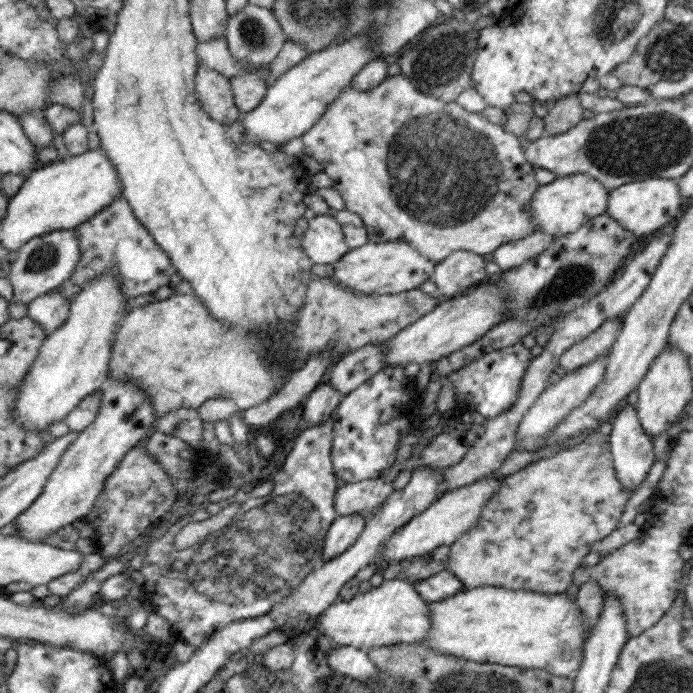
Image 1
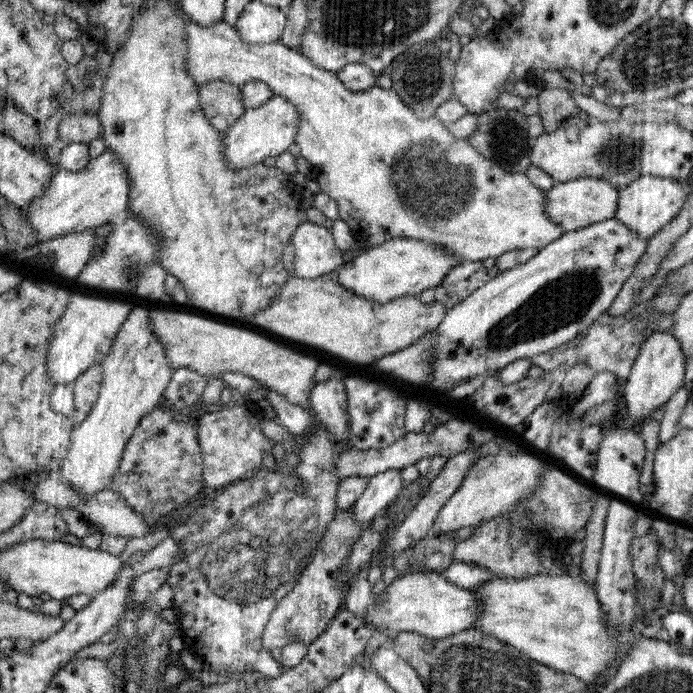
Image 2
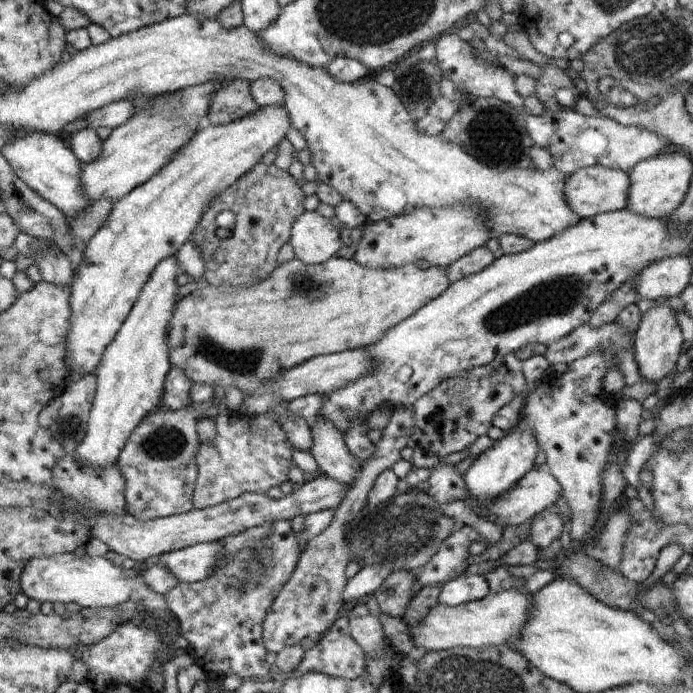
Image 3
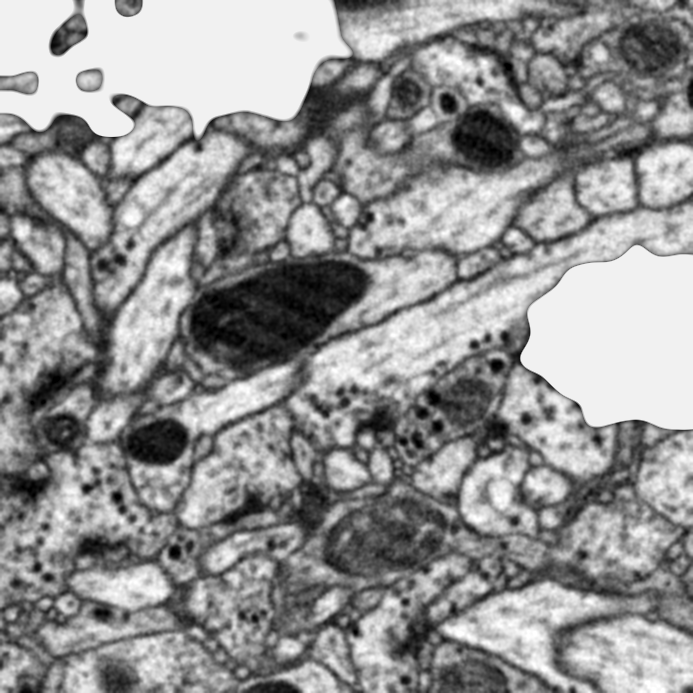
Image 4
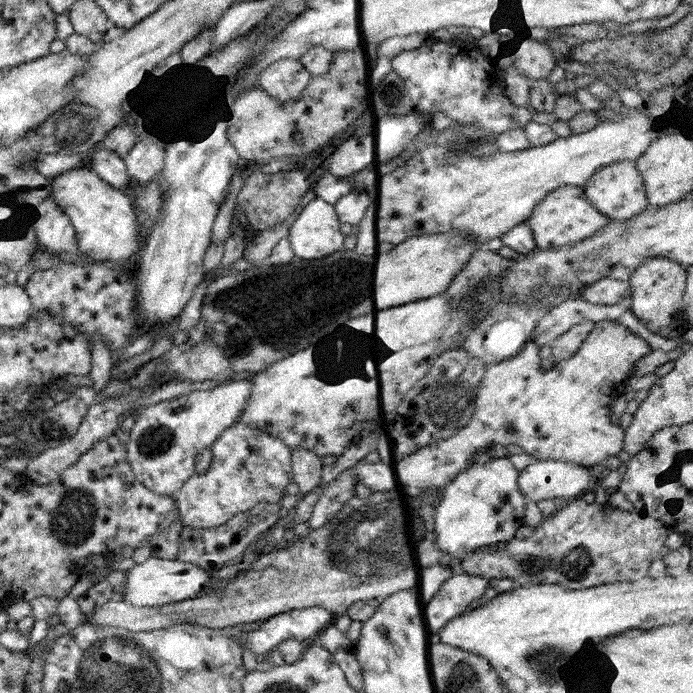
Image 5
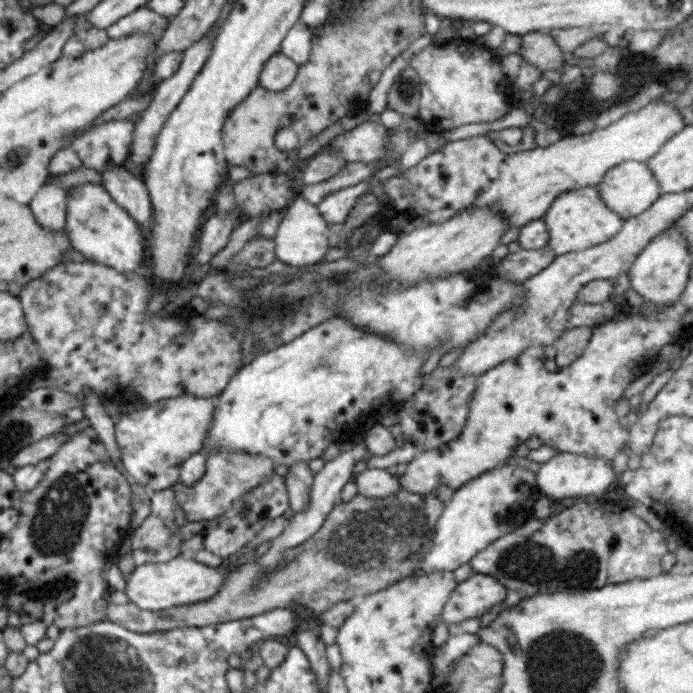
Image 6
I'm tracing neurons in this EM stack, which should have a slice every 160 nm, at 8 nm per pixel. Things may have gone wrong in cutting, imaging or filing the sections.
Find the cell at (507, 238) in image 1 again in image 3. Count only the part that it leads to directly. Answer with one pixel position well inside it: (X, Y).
(362, 141)

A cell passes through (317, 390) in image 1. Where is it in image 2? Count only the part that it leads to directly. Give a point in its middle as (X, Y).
(328, 400)

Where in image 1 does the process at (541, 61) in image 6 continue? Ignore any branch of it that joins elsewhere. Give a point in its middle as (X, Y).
(566, 113)

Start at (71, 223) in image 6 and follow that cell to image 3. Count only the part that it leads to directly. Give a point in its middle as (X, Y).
(47, 166)

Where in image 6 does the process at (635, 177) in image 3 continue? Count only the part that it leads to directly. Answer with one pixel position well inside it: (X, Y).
(687, 159)

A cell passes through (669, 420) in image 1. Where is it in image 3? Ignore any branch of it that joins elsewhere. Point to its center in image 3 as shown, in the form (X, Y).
(658, 339)

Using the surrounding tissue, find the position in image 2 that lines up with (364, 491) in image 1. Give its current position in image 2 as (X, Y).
(379, 471)

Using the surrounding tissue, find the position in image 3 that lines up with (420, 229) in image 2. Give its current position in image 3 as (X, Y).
(426, 214)

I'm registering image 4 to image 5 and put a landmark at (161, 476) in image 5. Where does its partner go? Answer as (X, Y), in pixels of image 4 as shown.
(155, 477)

